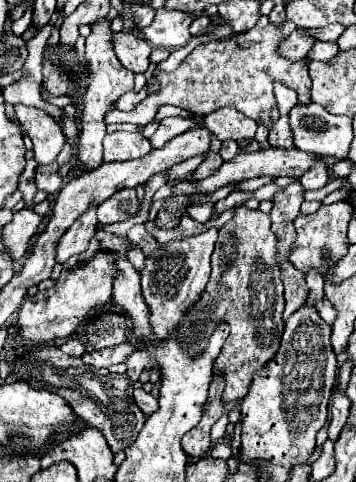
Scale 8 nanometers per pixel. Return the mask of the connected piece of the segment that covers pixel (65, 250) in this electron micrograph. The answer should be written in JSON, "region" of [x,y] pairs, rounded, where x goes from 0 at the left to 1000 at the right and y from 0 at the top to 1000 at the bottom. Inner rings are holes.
{"region":[[[258,432],[253,440],[242,440],[242,448],[225,448],[225,456],[213,456],[163,498],[157,510],[157,544],[180,548],[197,531],[230,527],[242,523],[253,494],[270,485],[270,432]]]}

